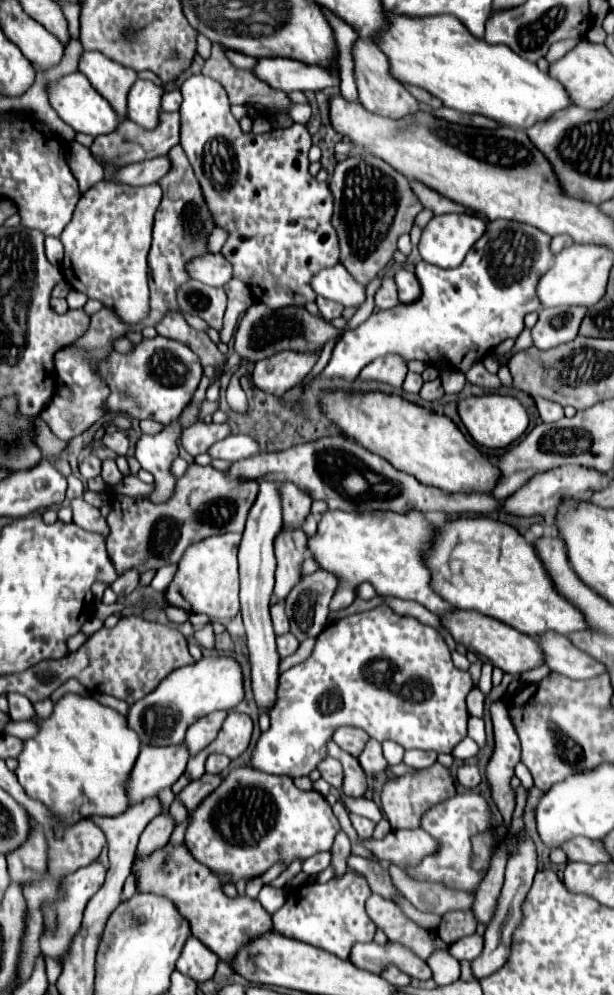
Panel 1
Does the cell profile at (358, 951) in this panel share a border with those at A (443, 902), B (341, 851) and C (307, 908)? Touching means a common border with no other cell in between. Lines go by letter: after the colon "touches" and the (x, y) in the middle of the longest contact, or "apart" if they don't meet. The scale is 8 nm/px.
A: apart
B: apart
C: touches (358, 941)

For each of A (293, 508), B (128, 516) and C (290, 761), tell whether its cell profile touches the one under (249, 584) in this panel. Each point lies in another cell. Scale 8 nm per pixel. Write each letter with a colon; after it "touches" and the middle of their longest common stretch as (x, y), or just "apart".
A: touches (282, 505)
B: touches (251, 507)
C: touches (275, 692)

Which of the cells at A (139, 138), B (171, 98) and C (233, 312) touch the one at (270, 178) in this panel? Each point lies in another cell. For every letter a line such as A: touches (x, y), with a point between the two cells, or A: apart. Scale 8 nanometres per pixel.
A: touches (180, 127)
B: touches (181, 100)
C: touches (247, 285)

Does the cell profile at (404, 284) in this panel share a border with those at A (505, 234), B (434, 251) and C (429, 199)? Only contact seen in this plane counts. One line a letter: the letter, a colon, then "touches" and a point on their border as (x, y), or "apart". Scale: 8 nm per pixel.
A: touches (419, 285)
B: apart
C: apart

